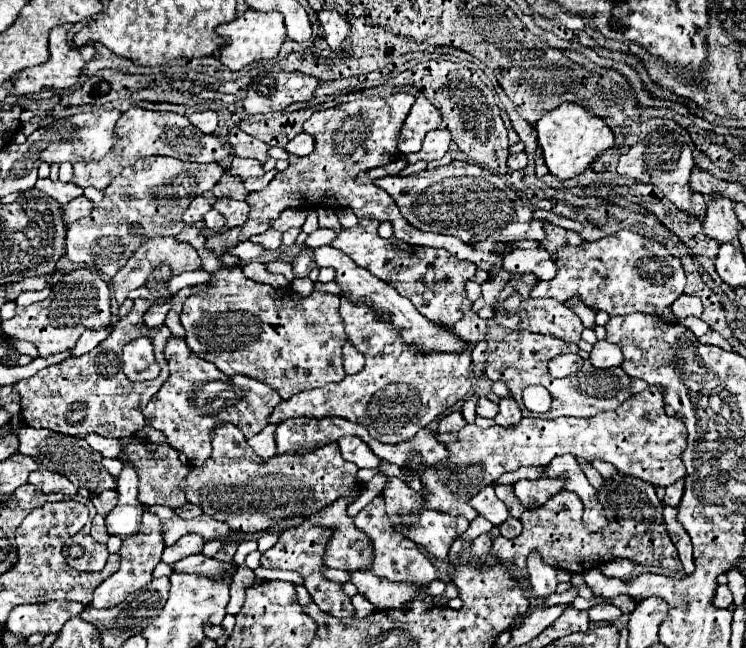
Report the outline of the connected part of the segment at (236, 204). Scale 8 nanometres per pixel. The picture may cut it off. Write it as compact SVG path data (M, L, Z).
M225 197L225 199L217 199L213 207L227 219L225 229L221 229L219 233L225 233L225 231L229 231L233 227L241 227L247 221L249 205L245 201L235 201L235 199Z

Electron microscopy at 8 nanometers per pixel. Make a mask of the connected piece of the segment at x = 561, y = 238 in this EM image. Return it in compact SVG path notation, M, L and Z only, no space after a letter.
M545 223L543 229L545 229L547 237L539 245L545 247L551 255L557 253L557 249L563 247L563 245L581 245L583 243L579 233L575 233L575 231L565 231L565 229L561 229L557 225L551 225L551 223Z

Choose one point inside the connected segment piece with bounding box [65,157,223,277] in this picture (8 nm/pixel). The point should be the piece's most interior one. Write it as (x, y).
(130, 212)

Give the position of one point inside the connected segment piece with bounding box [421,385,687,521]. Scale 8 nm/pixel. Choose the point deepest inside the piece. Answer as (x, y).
(638, 438)

